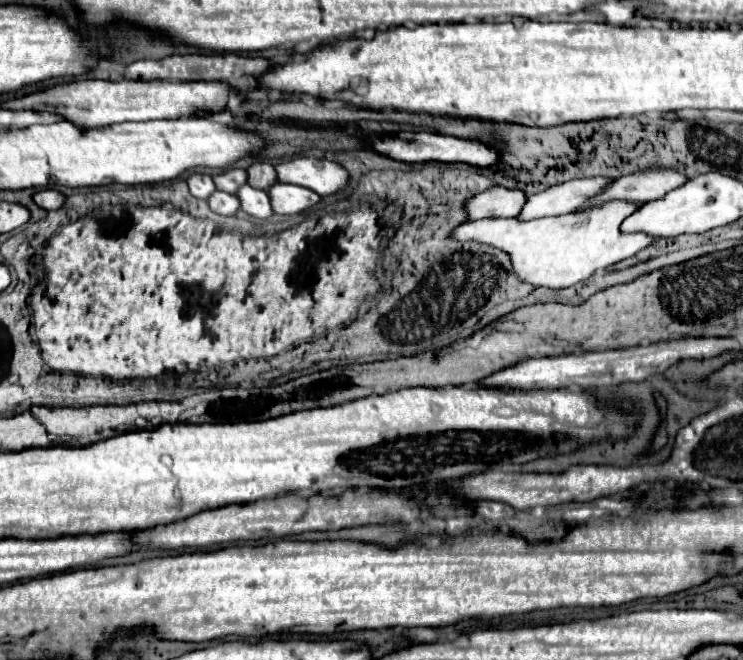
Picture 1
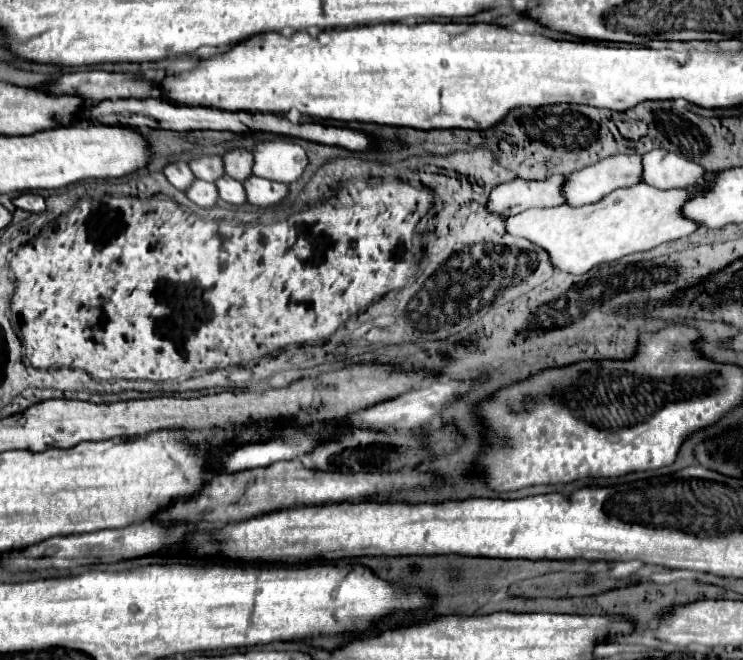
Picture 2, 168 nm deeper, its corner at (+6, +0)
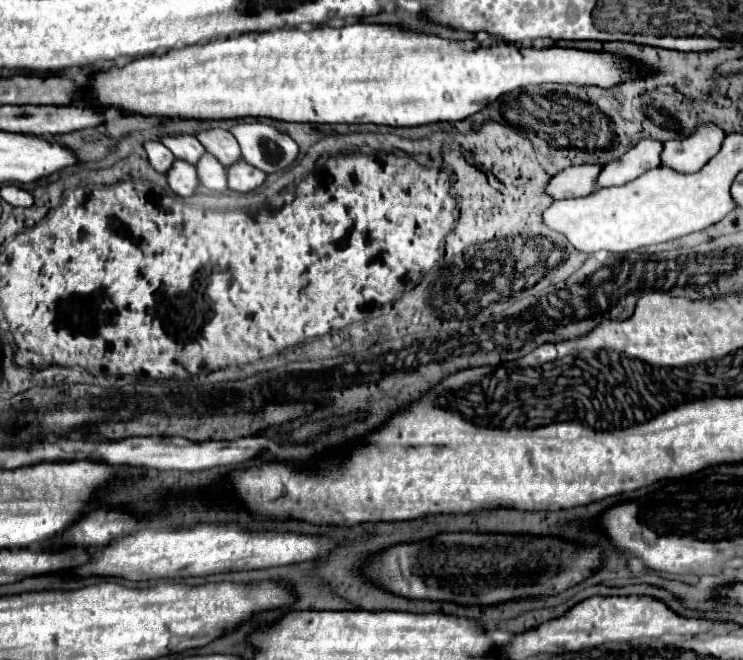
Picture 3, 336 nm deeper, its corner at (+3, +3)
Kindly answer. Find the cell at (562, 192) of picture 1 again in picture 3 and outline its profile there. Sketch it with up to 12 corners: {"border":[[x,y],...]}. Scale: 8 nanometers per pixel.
{"border":[[640,141],[604,165],[600,187],[624,185],[660,165],[660,141]]}

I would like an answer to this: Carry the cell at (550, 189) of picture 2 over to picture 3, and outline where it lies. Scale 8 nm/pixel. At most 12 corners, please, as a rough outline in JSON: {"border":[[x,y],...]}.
{"border":[[600,165],[558,171],[546,191],[554,199],[584,197],[598,189]]}

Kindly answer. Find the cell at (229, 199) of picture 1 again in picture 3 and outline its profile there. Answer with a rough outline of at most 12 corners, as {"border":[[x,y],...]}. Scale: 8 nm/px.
{"border":[[176,161],[168,169],[168,185],[188,197],[198,189],[196,169]]}

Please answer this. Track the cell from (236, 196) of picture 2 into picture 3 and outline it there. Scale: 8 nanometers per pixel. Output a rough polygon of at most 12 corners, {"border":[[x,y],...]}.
{"border":[[210,153],[196,163],[200,183],[212,191],[228,189],[224,165]]}

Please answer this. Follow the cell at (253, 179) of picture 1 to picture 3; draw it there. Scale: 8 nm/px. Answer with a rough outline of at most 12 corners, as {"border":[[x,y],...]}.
{"border":[[224,129],[198,131],[196,139],[224,167],[240,161],[236,139]]}

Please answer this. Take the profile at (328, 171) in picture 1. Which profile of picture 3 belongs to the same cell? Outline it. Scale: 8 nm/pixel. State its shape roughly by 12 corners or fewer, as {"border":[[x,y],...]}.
{"border":[[266,123],[228,131],[242,159],[264,173],[280,173],[298,145]]}

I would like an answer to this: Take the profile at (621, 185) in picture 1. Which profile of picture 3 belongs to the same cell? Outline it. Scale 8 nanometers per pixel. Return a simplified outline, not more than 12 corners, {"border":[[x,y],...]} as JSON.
{"border":[[702,123],[664,143],[662,165],[698,171],[720,151],[726,133]]}

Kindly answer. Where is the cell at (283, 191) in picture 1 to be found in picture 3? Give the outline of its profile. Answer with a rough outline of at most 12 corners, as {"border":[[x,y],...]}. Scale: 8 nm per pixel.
{"border":[[242,159],[228,167],[228,189],[238,193],[260,187],[266,173]]}

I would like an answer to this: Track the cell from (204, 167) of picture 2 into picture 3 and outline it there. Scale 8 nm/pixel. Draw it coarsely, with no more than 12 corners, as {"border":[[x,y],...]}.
{"border":[[192,135],[162,137],[176,159],[198,163],[206,149]]}

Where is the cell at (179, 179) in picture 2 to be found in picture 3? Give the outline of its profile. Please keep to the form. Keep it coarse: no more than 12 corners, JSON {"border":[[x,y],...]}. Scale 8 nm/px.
{"border":[[146,141],[150,165],[166,173],[176,157],[158,141]]}

